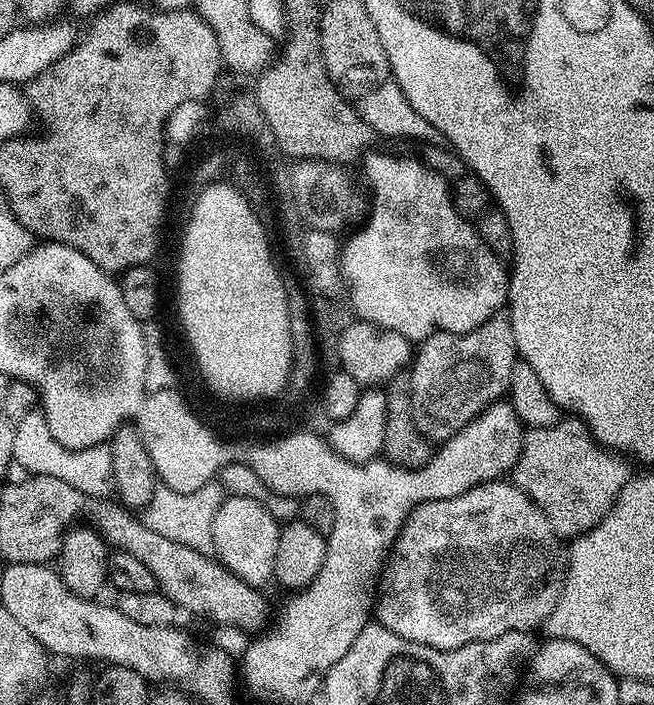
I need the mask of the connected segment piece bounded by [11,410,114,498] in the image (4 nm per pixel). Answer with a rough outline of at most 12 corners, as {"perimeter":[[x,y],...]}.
{"perimeter":[[43,411],[18,422],[11,459],[25,473],[62,478],[87,496],[114,492],[107,443],[74,450]]}

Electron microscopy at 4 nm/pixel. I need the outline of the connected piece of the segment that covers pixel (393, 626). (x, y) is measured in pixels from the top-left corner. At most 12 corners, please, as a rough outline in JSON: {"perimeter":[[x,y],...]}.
{"perimeter":[[504,478],[408,515],[374,620],[450,650],[539,629],[564,585]]}

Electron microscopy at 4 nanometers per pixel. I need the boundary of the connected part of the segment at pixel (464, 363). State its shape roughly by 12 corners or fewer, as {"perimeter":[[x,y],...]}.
{"perimeter":[[507,311],[419,341],[414,426],[458,434],[507,397],[517,358]]}

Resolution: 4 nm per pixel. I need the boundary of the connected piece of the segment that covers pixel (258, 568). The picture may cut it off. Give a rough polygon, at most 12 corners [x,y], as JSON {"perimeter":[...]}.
{"perimeter":[[228,496],[212,527],[215,559],[242,582],[274,576],[281,525]]}

